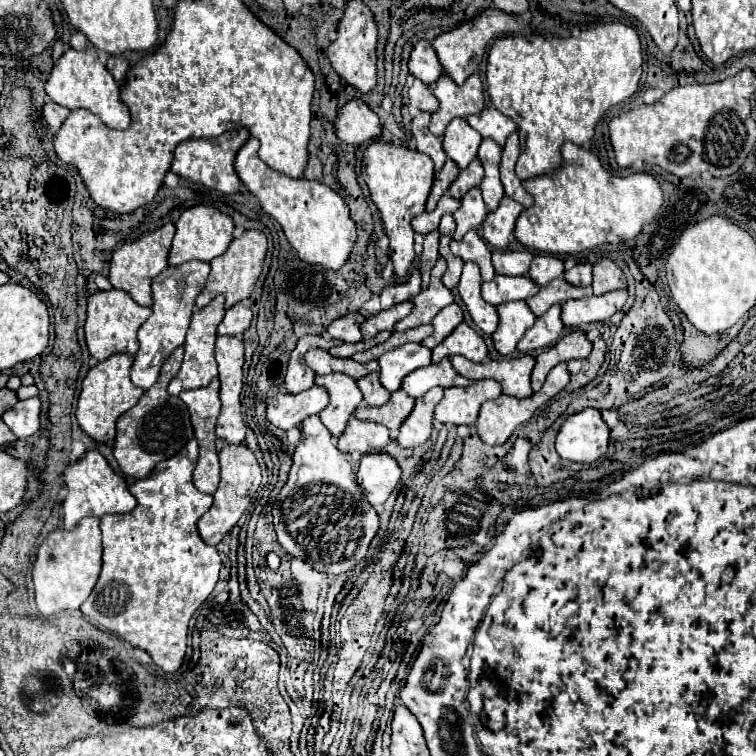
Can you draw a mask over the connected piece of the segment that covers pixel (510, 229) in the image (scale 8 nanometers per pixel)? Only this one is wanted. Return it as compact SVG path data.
M504 197L500 207L492 213L488 213L482 229L484 229L484 239L496 247L496 249L506 249L510 243L510 237L514 235L514 225L516 219L520 217L520 211L524 207L510 197Z

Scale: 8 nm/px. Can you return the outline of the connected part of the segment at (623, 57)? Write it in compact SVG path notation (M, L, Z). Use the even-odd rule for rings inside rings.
M606 23L596 25L586 31L582 31L580 37L552 37L544 39L540 35L536 37L524 37L524 35L508 35L494 41L490 53L488 53L488 93L496 109L518 125L520 145L522 153L516 163L516 175L526 181L540 175L556 173L562 165L562 145L566 141L572 141L576 145L582 145L592 139L594 129L600 121L600 117L614 105L630 99L636 89L642 75L642 43L638 33L624 25L624 23Z

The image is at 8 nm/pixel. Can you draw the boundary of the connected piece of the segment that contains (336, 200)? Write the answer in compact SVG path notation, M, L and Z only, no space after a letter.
M250 137L238 151L234 165L240 181L260 199L262 209L282 225L284 235L302 261L338 271L350 259L356 243L356 223L350 219L348 205L334 189L320 181L308 181L304 177L292 179L270 169L258 157L258 149L260 141Z

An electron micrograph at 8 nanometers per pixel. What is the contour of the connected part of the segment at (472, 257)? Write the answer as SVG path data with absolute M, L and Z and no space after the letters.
M468 231L462 241L452 241L450 249L462 261L478 263L480 273L482 273L482 281L490 281L496 277L496 271L492 267L492 253L490 253L488 245L484 243L484 239L478 237L476 231Z

